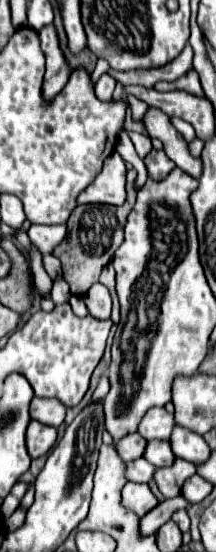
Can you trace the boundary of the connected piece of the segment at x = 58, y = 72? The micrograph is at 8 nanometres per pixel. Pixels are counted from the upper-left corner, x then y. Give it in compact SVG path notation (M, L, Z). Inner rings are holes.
M48 24L40 30L40 42L42 42L42 52L46 56L46 74L44 74L42 92L44 92L44 98L50 100L68 82L70 66L60 48L60 38L54 24Z

